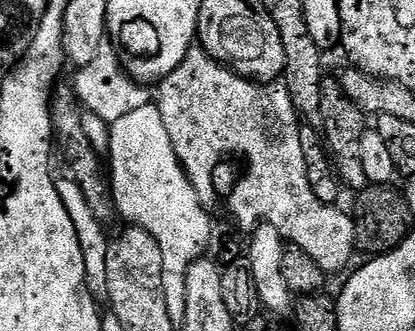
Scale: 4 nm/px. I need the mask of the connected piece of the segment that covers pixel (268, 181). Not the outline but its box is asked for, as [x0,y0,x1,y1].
[154,46,358,274]

